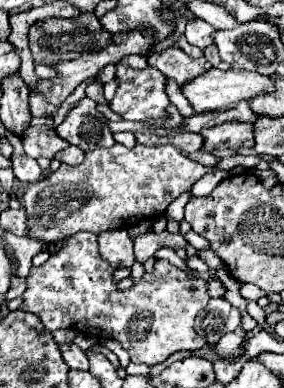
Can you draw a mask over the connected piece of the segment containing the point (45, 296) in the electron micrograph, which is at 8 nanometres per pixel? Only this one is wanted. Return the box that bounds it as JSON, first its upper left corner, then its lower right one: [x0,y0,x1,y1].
[20,232,208,366]

